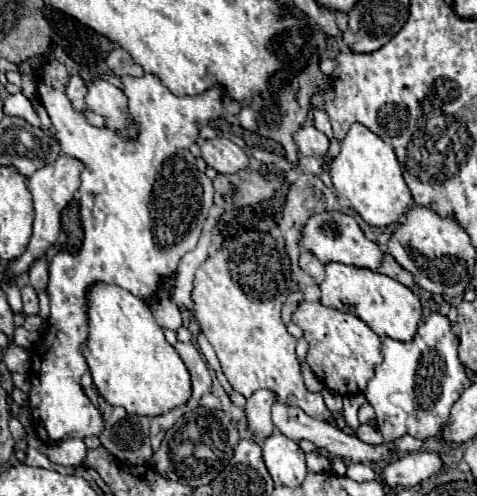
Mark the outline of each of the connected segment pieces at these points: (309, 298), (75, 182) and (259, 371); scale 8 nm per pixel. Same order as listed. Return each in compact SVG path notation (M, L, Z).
M318 285L306 288L304 301L298 305L298 309L292 315L292 323L296 323L304 331L304 339L310 343L306 361L326 389L338 395L364 393L366 383L372 379L374 365L382 361L382 353L380 353L382 341L356 315L320 305L320 294Z
M64 153L58 155L58 159L52 165L46 165L42 169L38 169L30 179L28 179L28 189L32 193L32 201L34 201L34 233L30 237L30 243L24 251L22 257L14 259L8 269L6 269L6 277L14 277L22 271L28 271L30 265L38 259L46 255L46 249L52 247L56 243L56 237L60 233L60 211L72 201L74 193L80 187L80 173L84 171L84 163L80 163L78 159L72 159Z
M244 233L236 241L224 241L220 249L204 261L196 271L192 299L196 303L196 319L208 341L212 343L222 373L228 383L246 399L258 391L274 391L278 401L300 407L306 415L346 429L346 419L332 413L320 393L306 389L294 347L296 339L286 331L280 309L286 301L286 249L276 245L270 233Z

